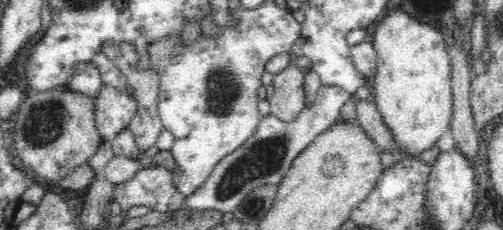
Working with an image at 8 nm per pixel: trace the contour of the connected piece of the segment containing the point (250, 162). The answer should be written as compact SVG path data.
M322 85L316 98L309 105L305 105L293 121L284 122L270 114L262 117L254 134L234 152L220 159L210 176L204 180L204 184L182 201L181 208L232 212L257 186L267 184L278 186L298 154L318 134L322 134L324 130L338 122L340 110L350 98L351 94L338 86Z

